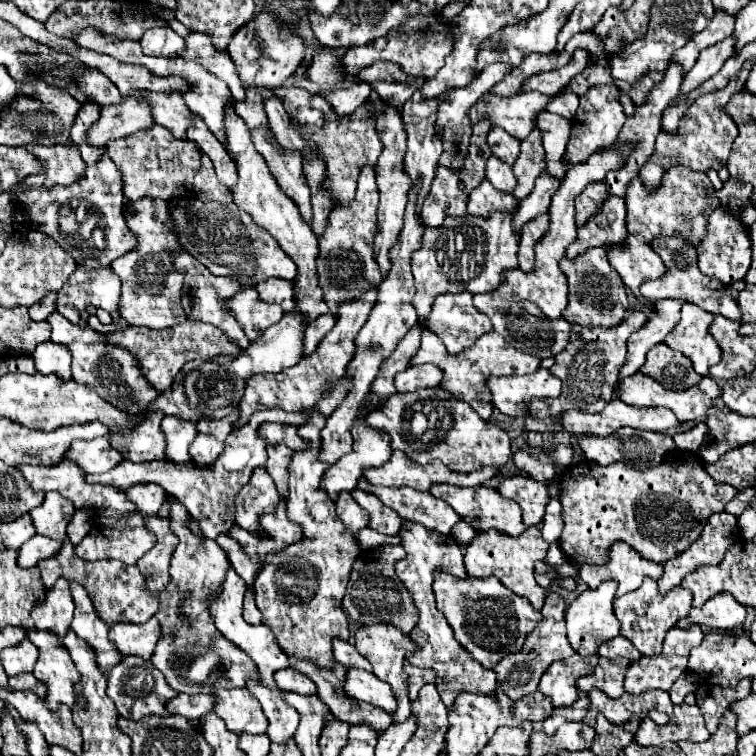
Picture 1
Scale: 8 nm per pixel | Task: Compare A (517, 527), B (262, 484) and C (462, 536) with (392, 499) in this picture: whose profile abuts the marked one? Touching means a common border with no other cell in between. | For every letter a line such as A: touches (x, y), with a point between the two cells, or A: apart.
A: touches (447, 504)
B: apart
C: touches (453, 526)

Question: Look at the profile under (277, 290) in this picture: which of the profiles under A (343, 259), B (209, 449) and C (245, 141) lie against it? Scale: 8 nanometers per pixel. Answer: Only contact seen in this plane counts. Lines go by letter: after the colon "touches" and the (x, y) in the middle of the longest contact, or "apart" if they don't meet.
A: apart
B: apart
C: touches (293, 293)

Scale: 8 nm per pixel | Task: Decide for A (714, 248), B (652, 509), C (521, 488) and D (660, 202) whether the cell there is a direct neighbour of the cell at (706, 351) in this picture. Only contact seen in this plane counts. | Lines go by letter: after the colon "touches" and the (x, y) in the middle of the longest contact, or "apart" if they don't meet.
A: apart
B: apart
C: apart
D: apart

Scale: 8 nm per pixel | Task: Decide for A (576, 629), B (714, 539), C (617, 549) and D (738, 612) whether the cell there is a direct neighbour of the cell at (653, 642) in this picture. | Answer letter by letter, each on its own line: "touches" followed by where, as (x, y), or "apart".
A: touches (616, 616)
B: touches (668, 592)
C: touches (637, 587)
D: touches (684, 616)

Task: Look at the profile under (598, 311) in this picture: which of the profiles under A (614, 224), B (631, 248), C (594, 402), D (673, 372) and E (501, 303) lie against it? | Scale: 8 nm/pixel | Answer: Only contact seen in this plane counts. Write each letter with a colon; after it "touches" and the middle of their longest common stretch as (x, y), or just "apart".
A: touches (584, 252)
B: touches (615, 269)
C: touches (598, 326)
D: apart
E: touches (567, 290)

